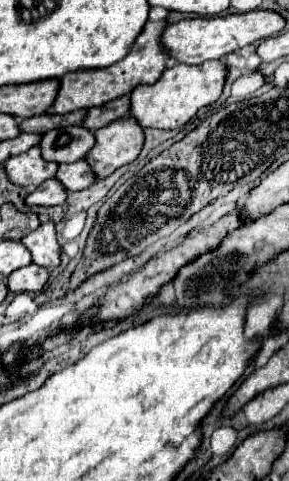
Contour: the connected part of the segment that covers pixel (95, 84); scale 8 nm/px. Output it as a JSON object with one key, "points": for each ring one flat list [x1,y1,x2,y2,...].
{"points":[[148,20,144,32,136,38,126,58,122,58,114,66,108,66,106,70,80,70,78,74,66,74,66,78,60,78,58,94,54,98,54,104,46,110,46,114,68,114,74,110,104,106,110,100,130,94,130,90,134,90,140,84,154,84,160,78,162,70,166,68,166,62,170,60,168,54,160,48,160,36,164,26,166,26,166,20,160,20,160,22]]}

